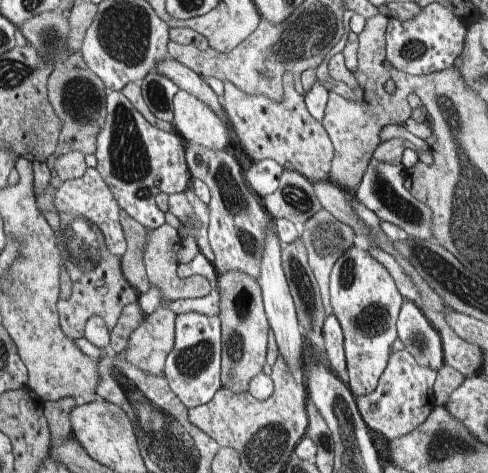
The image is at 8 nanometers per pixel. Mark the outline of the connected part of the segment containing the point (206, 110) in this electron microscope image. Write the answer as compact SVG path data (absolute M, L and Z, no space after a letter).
M179 89L172 100L172 107L174 132L185 144L196 144L218 152L229 148L226 123L208 105Z

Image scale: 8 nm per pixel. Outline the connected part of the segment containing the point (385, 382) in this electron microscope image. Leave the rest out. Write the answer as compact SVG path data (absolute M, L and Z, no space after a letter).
M408 350L392 353L376 389L355 397L363 422L374 432L380 432L388 442L409 434L421 426L436 407L433 390L436 377L436 370L421 366Z

